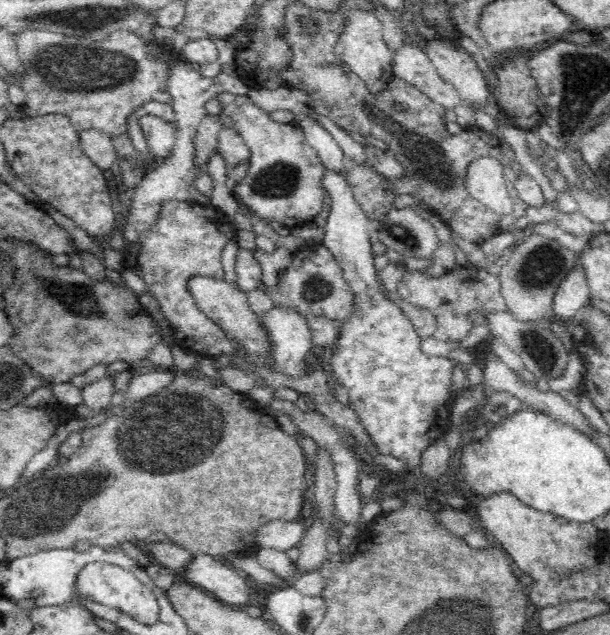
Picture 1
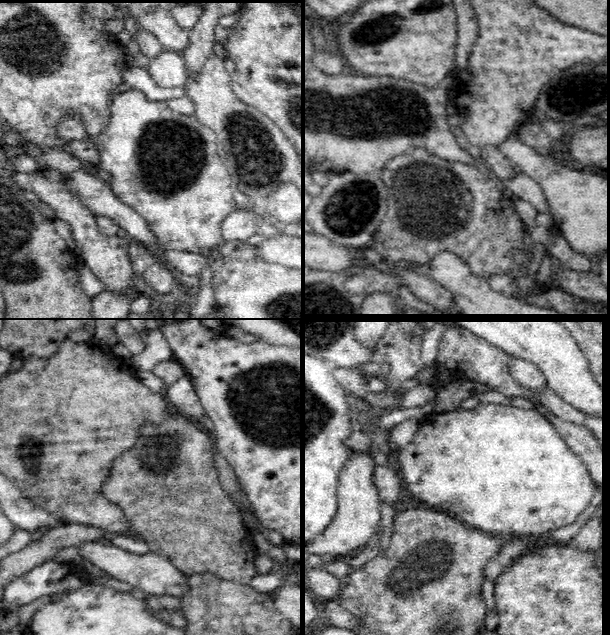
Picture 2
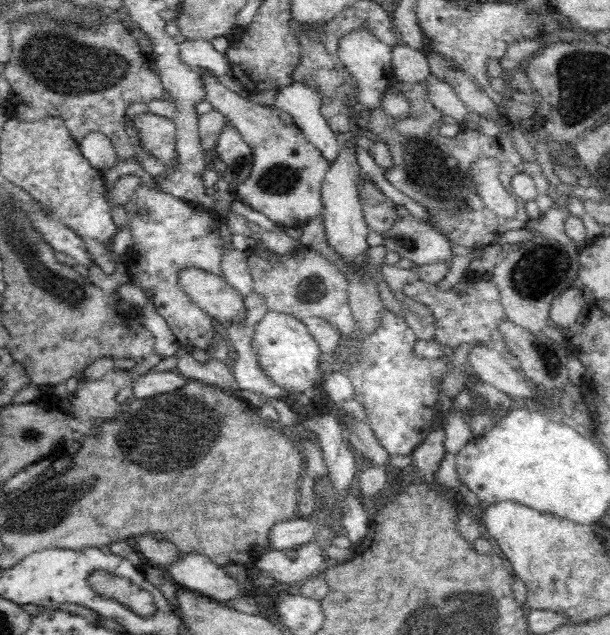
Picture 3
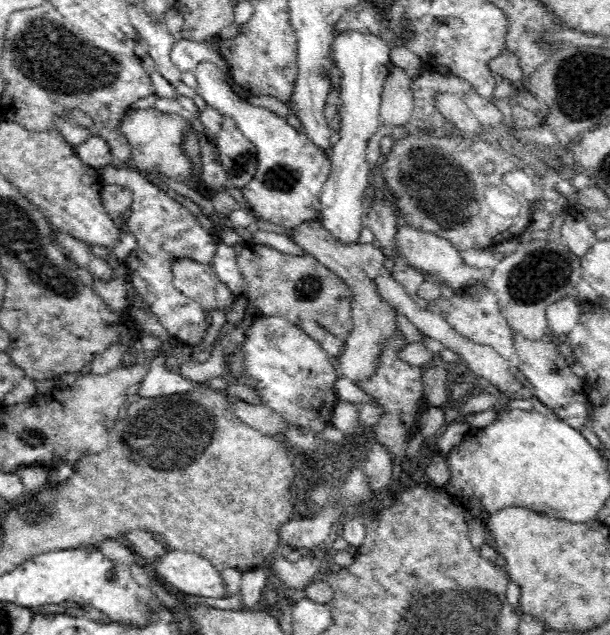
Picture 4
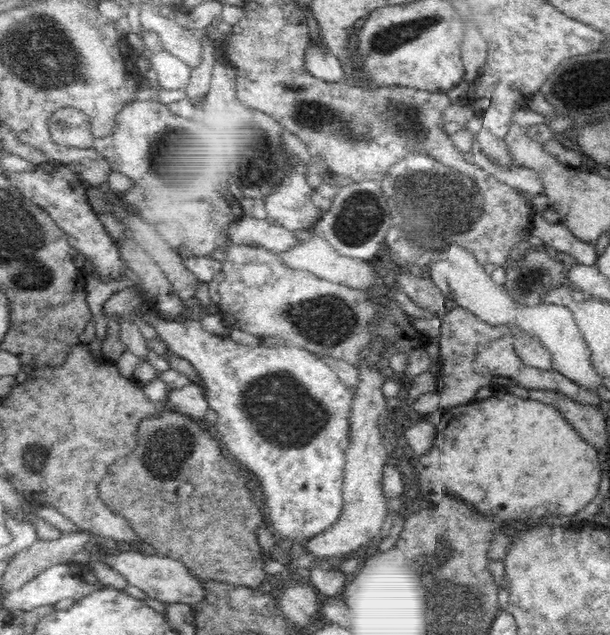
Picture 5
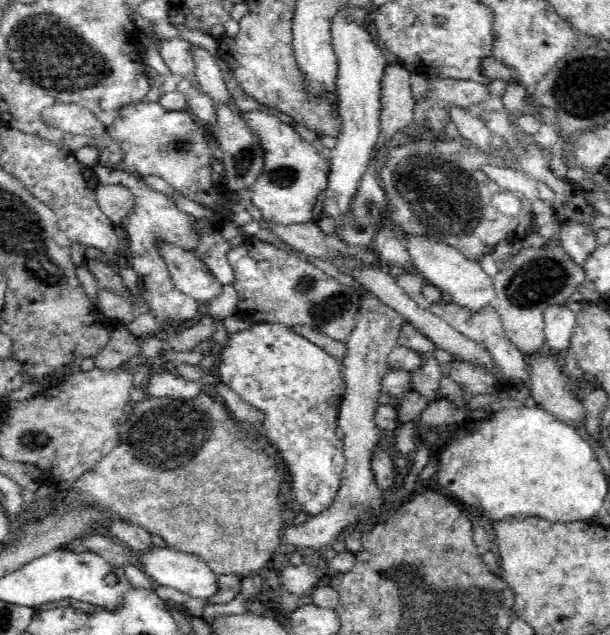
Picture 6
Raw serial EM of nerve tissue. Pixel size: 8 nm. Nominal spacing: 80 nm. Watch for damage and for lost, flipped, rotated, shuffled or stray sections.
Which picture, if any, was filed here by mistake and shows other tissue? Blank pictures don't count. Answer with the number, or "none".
none

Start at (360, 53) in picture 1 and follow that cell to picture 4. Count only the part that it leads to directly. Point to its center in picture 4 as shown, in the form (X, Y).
(365, 60)

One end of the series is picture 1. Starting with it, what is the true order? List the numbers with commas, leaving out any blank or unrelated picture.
1, 3, 4, 6, 5, 2

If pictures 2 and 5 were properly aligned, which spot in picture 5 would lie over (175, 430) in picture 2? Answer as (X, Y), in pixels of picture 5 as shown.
(180, 436)

